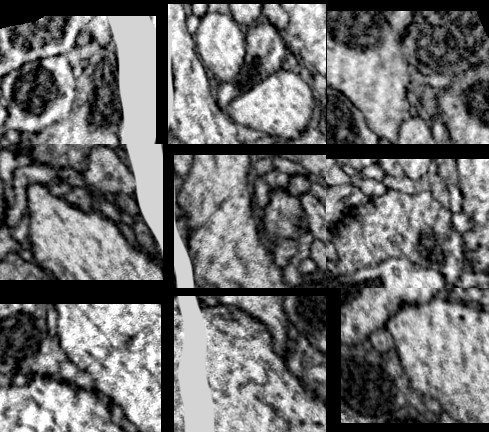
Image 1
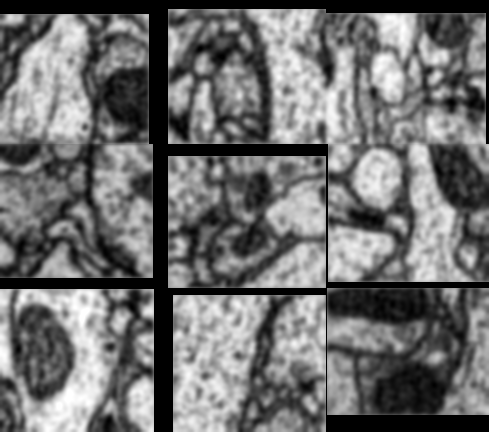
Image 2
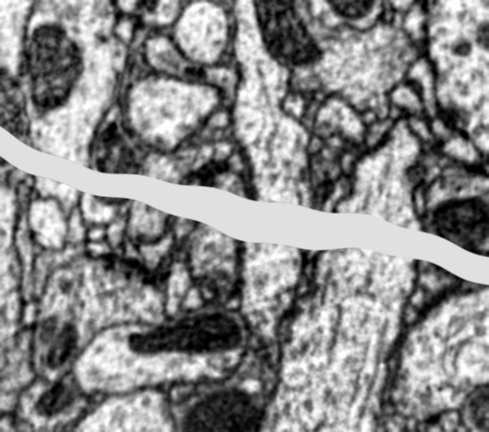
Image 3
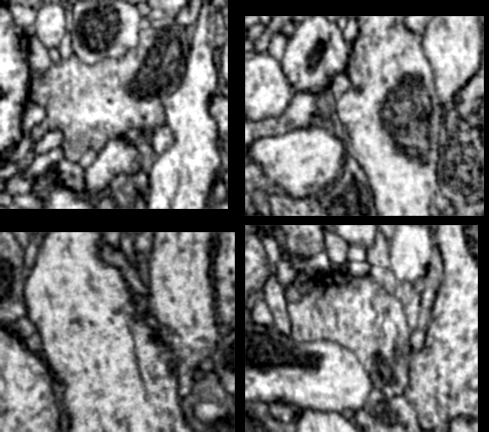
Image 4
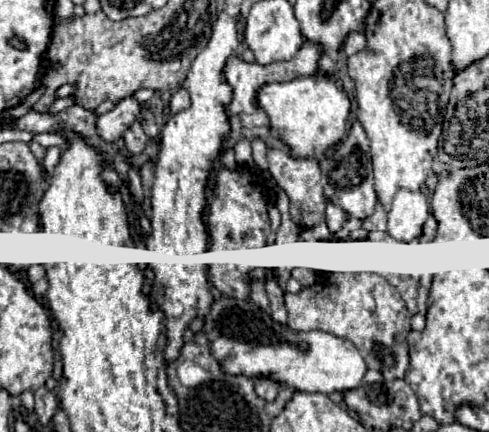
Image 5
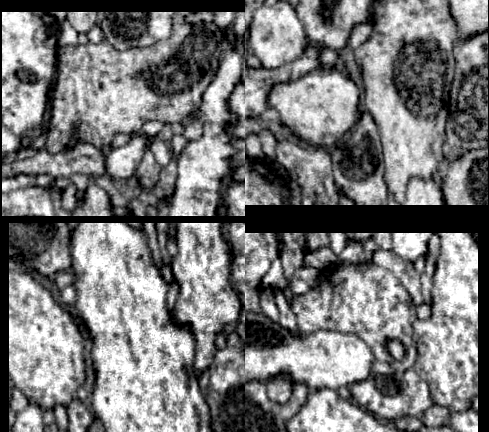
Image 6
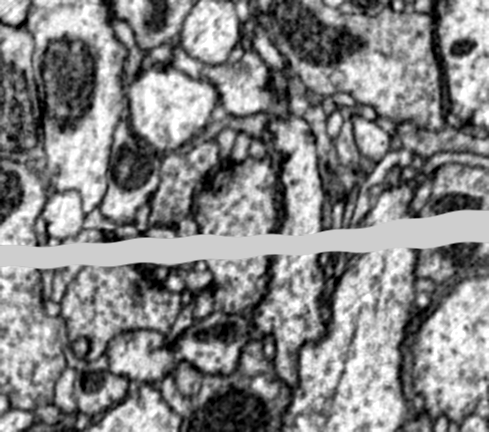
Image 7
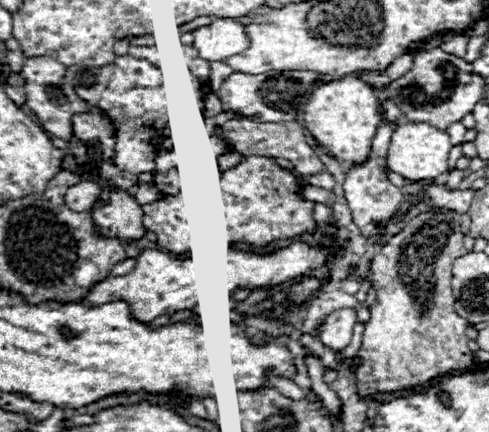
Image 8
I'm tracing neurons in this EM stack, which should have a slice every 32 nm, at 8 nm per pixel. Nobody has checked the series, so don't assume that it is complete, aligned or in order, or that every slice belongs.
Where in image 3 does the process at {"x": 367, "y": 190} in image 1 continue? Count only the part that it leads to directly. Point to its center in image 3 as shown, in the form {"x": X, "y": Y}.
{"x": 98, "y": 251}

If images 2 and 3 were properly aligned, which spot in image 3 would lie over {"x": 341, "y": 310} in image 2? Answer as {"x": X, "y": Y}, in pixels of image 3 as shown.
{"x": 156, "y": 347}

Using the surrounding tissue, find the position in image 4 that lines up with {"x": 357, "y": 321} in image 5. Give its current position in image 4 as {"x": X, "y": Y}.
{"x": 360, "y": 333}

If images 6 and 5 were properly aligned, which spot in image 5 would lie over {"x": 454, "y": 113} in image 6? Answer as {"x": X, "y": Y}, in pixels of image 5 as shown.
{"x": 445, "y": 133}

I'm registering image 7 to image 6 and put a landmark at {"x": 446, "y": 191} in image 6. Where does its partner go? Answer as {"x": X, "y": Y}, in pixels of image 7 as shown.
{"x": 40, "y": 202}

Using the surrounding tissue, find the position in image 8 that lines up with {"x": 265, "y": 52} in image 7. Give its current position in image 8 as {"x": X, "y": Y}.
{"x": 403, "y": 208}

